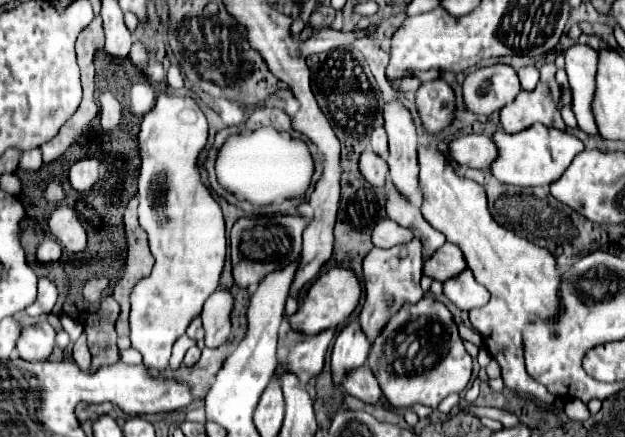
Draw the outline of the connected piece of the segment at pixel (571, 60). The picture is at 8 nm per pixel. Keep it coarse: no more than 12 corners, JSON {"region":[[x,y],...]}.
{"region":[[589,45],[565,51],[571,109],[577,125],[595,137],[593,93],[597,51]]}

